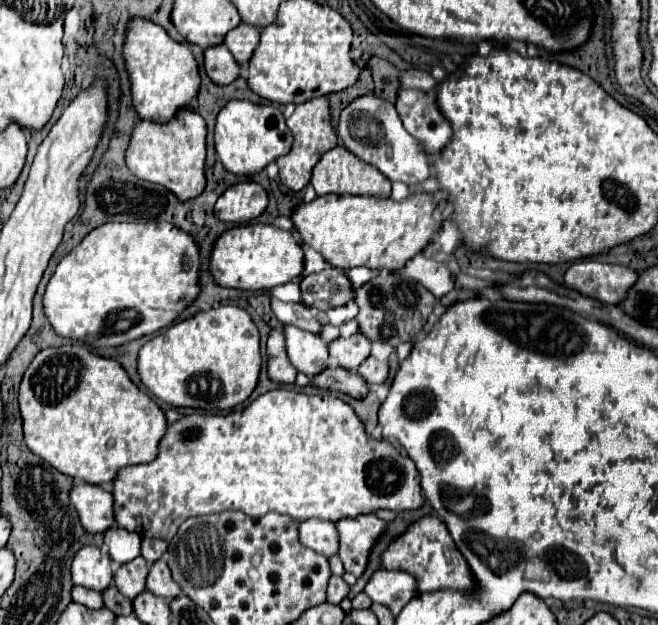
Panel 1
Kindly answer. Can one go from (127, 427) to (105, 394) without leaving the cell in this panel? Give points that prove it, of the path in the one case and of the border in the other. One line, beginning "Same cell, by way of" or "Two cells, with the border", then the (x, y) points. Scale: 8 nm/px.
Same cell, by way of (115, 422)

